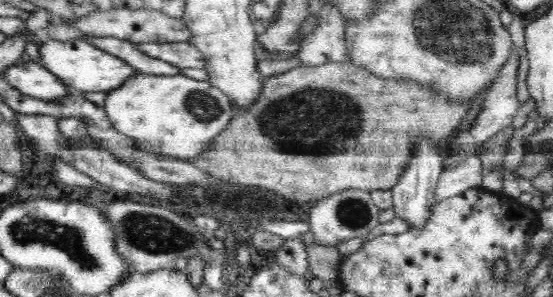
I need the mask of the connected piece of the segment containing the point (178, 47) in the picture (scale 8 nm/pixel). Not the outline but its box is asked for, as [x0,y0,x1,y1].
[135,42,205,69]

